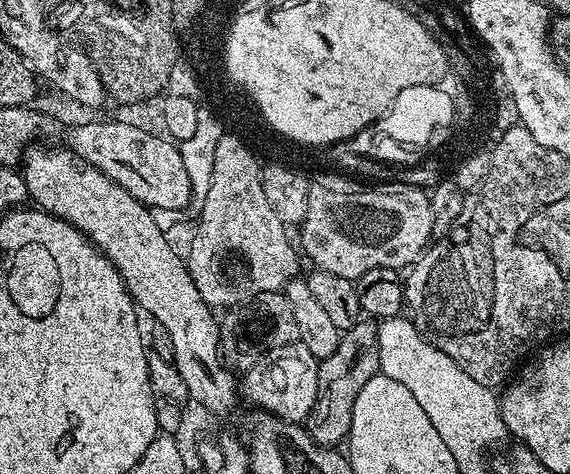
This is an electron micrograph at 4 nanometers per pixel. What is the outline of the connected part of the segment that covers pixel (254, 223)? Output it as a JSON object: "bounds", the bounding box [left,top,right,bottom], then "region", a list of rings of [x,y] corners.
{"bounds":[186,133,299,310],"region":[[[223,133],[213,158],[211,185],[208,194],[205,195],[205,201],[198,210],[200,222],[197,221],[196,224],[196,237],[186,253],[187,272],[196,284],[196,290],[199,291],[204,302],[215,310],[225,309],[234,302],[232,301],[234,290],[226,280],[223,268],[224,256],[228,254],[240,254],[246,260],[248,276],[257,293],[283,291],[287,284],[299,275],[299,253],[290,245],[287,225],[272,209],[268,198],[265,197],[262,166],[261,163],[258,164],[253,153],[255,154],[255,151],[237,133]]]}

